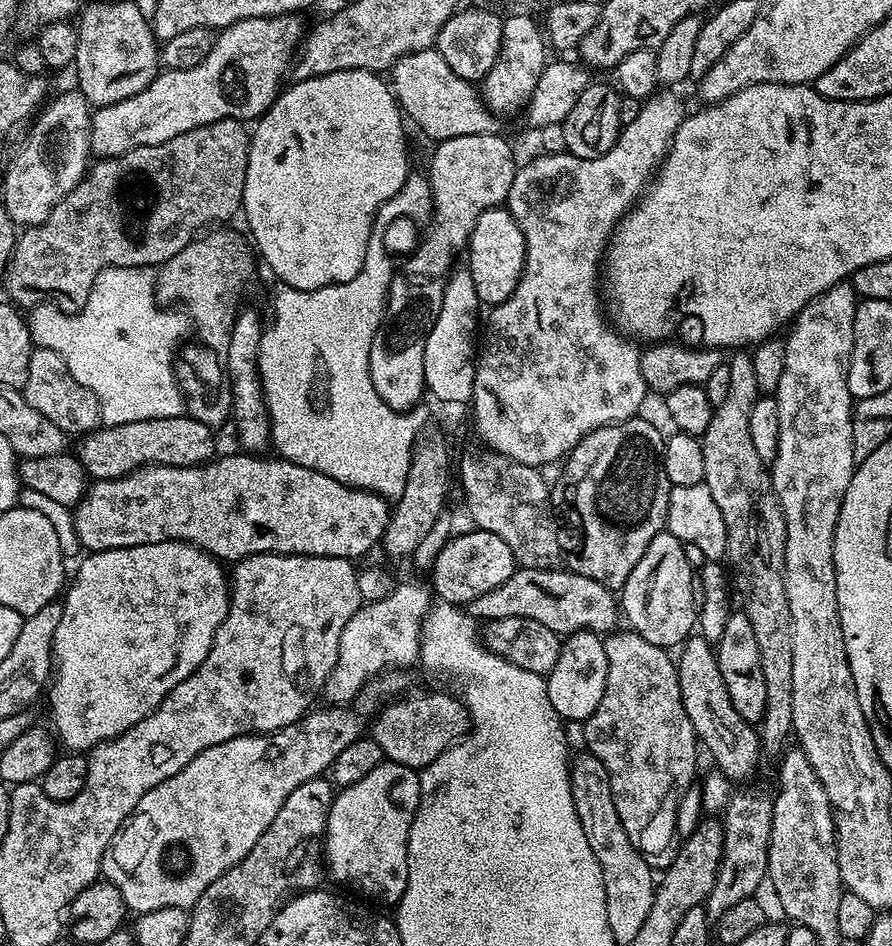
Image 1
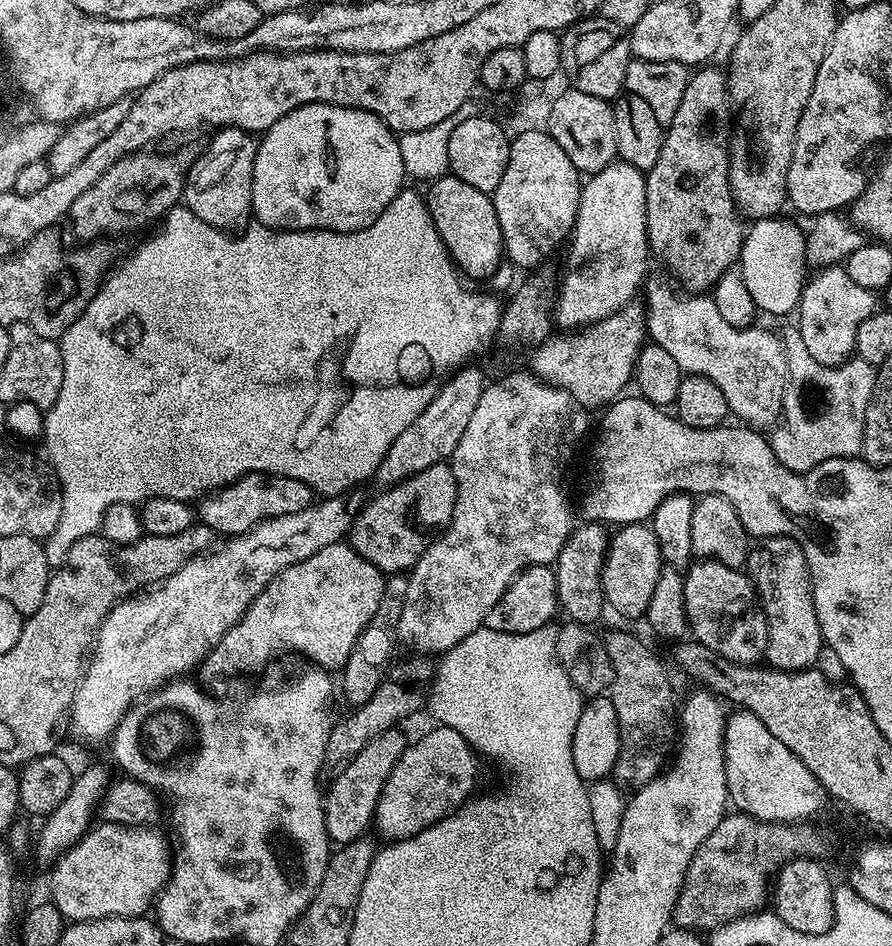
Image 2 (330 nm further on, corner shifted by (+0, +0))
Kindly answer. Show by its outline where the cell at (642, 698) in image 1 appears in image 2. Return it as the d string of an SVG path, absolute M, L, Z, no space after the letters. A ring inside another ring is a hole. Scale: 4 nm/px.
M612 632L603 637L603 642L612 663L610 699L620 727L618 762L612 768L612 776L615 783L635 790L655 780L665 767L664 756L673 755L678 740L678 704L672 701L670 672L638 637Z

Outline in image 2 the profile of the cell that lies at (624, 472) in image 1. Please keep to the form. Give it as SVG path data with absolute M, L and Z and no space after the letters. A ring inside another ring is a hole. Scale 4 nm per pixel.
M584 522L573 527L568 535L560 555L554 561L556 569L556 593L560 599L559 607L565 612L569 621L577 624L595 625L595 620L606 612L604 586L602 574L604 573L604 559L608 557L610 532L603 523Z

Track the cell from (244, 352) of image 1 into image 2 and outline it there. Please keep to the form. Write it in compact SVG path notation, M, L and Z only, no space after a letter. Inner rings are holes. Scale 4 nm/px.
M231 126L213 132L216 133L205 146L204 153L189 163L182 200L202 222L215 228L240 230L252 216L252 171L258 140L253 133Z

